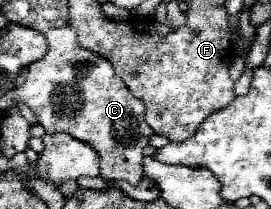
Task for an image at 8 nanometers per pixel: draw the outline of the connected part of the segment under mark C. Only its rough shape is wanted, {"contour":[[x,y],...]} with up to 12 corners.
{"contour":[[72,28],[46,32],[18,102],[138,186],[144,104]]}

